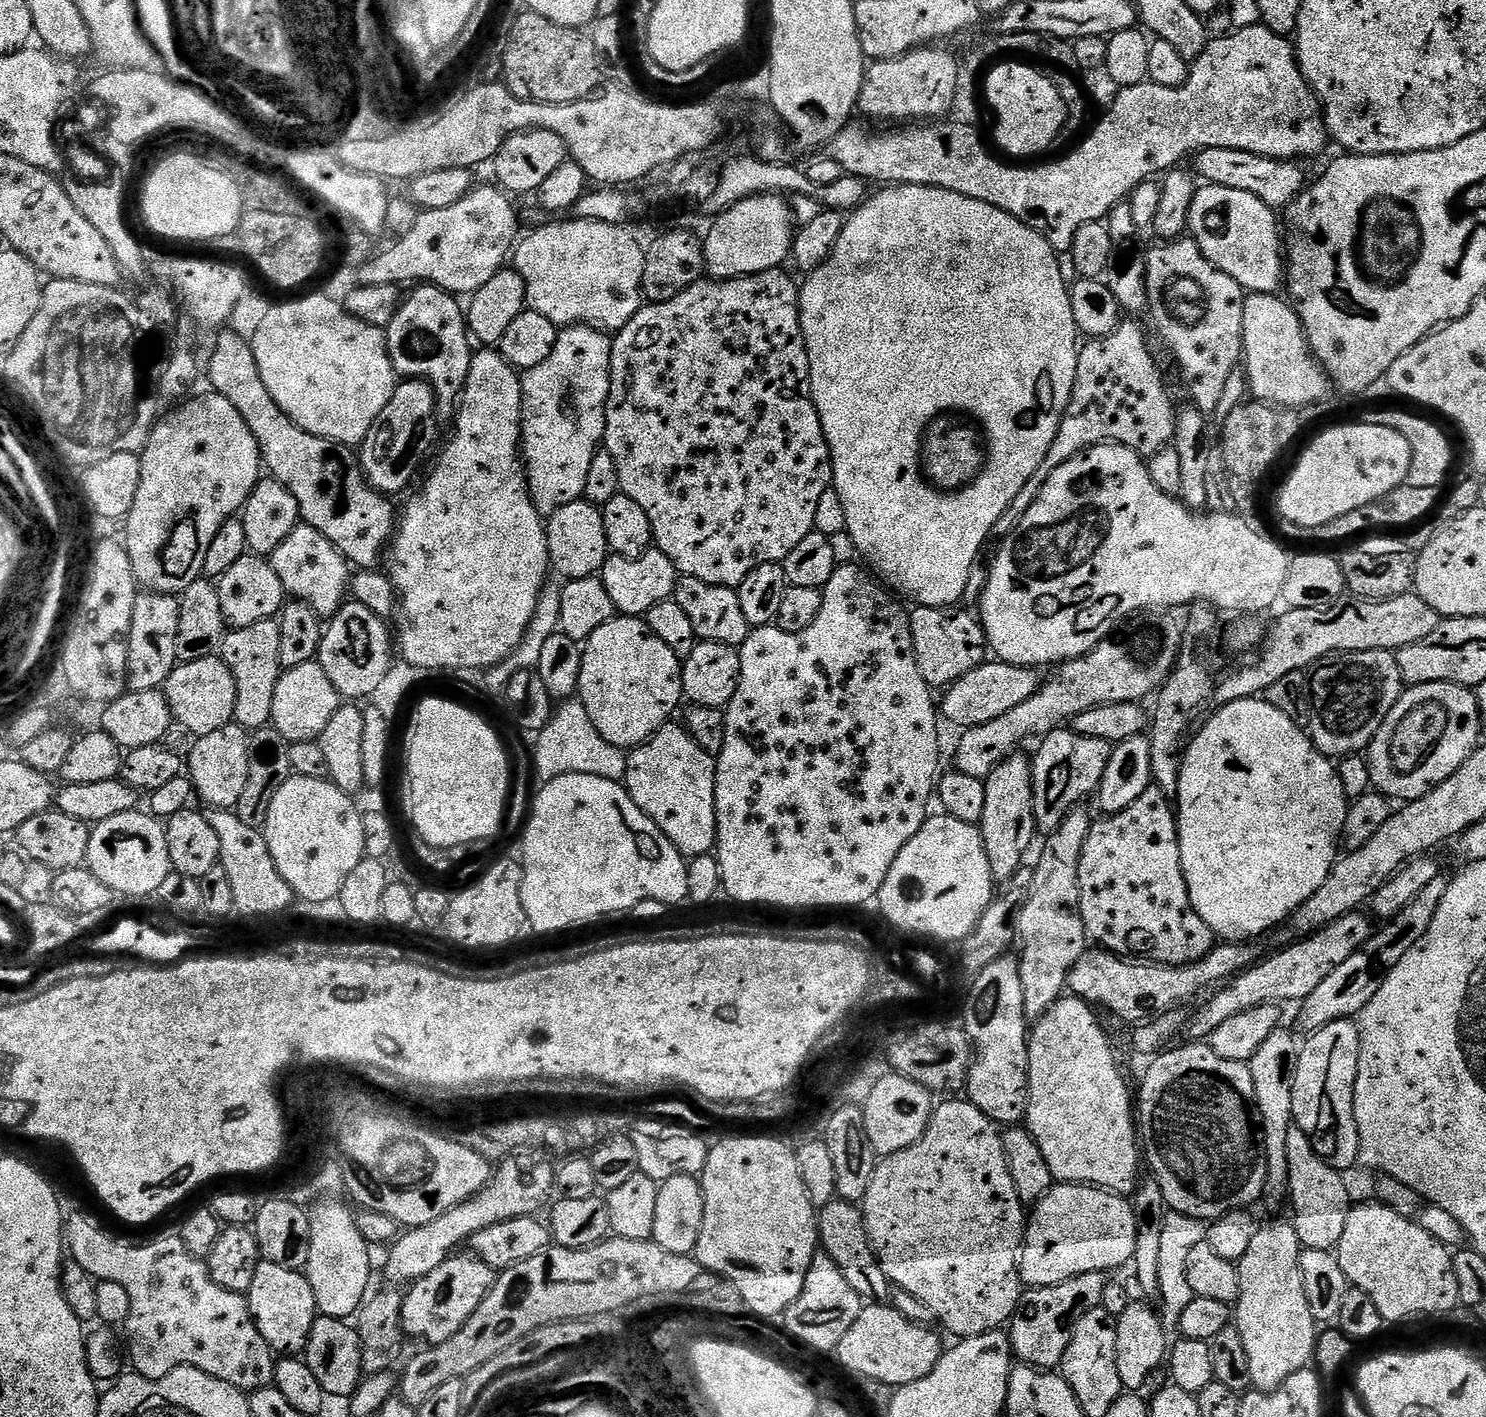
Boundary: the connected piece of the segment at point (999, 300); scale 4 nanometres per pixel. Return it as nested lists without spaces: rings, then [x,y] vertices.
[[[897,184],[895,186],[884,186],[873,191],[868,199],[845,219],[844,229],[830,254],[830,258],[826,262],[822,262],[822,266],[818,266],[812,272],[807,273],[805,280],[808,281],[799,285],[800,325],[802,326],[804,345],[808,355],[808,383],[806,388],[810,393],[812,405],[818,410],[818,418],[822,422],[822,430],[826,434],[826,442],[832,455],[832,484],[836,489],[838,498],[842,498],[842,506],[846,510],[846,531],[850,534],[850,538],[854,538],[857,553],[861,557],[865,556],[872,563],[873,569],[871,568],[871,571],[897,597],[903,598],[905,601],[913,600],[911,602],[913,605],[921,608],[951,608],[959,605],[964,600],[964,591],[968,585],[968,579],[972,571],[977,567],[976,559],[979,558],[980,551],[983,550],[984,543],[988,540],[988,535],[995,530],[996,523],[1007,514],[1008,507],[1023,494],[1024,487],[1031,480],[1035,481],[1037,479],[1036,471],[1038,466],[1042,466],[1046,454],[1050,454],[1050,446],[1054,446],[1054,434],[1058,434],[1058,426],[1062,422],[1064,411],[1070,402],[1070,394],[1074,390],[1074,378],[1076,377],[1078,358],[1080,357],[1080,348],[1078,343],[1076,344],[1078,333],[1074,322],[1074,310],[1070,310],[1070,284],[1069,281],[1064,281],[1064,272],[1060,269],[1060,260],[1061,257],[1052,249],[1050,242],[1046,242],[1046,238],[1042,238],[1042,234],[1038,234],[1018,218],[1014,218],[978,198],[966,198],[966,194],[958,194],[941,188],[931,188],[930,186]]]

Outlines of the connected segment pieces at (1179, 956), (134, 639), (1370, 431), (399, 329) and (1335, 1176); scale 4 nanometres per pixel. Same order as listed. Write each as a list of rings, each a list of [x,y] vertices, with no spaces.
[[[1155,786],[1148,788],[1138,802],[1126,806],[1126,810],[1113,816],[1104,816],[1093,823],[1080,855],[1078,898],[1084,931],[1099,947],[1115,952],[1121,958],[1182,966],[1198,962],[1214,947],[1210,926],[1198,918],[1190,902],[1180,861],[1173,801]]]
[[[141,591],[134,602],[134,618],[130,622],[128,639],[128,691],[160,690],[178,663],[178,610],[180,601],[175,595]]]
[[[1357,422],[1357,424],[1340,424],[1337,428],[1328,428],[1304,453],[1300,461],[1292,468],[1292,473],[1284,480],[1280,488],[1280,497],[1276,504],[1285,516],[1288,524],[1297,524],[1303,528],[1322,526],[1326,522],[1334,522],[1334,518],[1342,518],[1342,514],[1350,514],[1350,510],[1358,510],[1400,487],[1408,479],[1410,470],[1410,442],[1398,434],[1392,426],[1374,426]]]
[[[420,284],[412,290],[409,296],[407,293],[401,299],[386,329],[390,362],[397,377],[425,380],[436,395],[437,417],[441,421],[451,421],[456,415],[474,355],[474,348],[468,345],[470,331],[466,312],[462,306],[460,309],[456,301],[459,299],[453,293],[435,284]]]
[[[1295,1126],[1286,1134],[1286,1158],[1290,1162],[1287,1195],[1287,1199],[1292,1200],[1290,1219],[1300,1239],[1300,1247],[1331,1252],[1342,1238],[1342,1230],[1346,1230],[1350,1201],[1345,1177],[1318,1158],[1310,1138]]]

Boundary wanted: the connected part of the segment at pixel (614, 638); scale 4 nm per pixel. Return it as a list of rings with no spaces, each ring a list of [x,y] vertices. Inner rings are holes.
[[[617,614],[610,622],[598,626],[598,630],[594,630],[594,634],[583,641],[580,657],[582,670],[578,699],[584,704],[598,734],[614,747],[631,750],[646,743],[656,731],[675,717],[672,715],[675,714],[676,707],[677,712],[681,707],[684,695],[680,673],[681,657],[676,656],[674,650],[670,650],[670,646],[666,646],[666,642],[662,642],[662,638],[658,638],[658,634],[654,634],[648,623],[639,616]]]

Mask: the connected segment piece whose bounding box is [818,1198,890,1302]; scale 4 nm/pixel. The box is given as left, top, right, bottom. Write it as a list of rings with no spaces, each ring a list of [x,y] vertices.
[[[831,1200],[825,1208],[818,1212],[818,1244],[823,1255],[828,1256],[842,1270],[846,1282],[854,1286],[854,1290],[864,1302],[884,1302],[890,1296],[890,1281],[882,1270],[878,1258],[868,1241],[868,1231],[864,1225],[864,1213],[857,1205],[848,1204],[845,1200]]]

